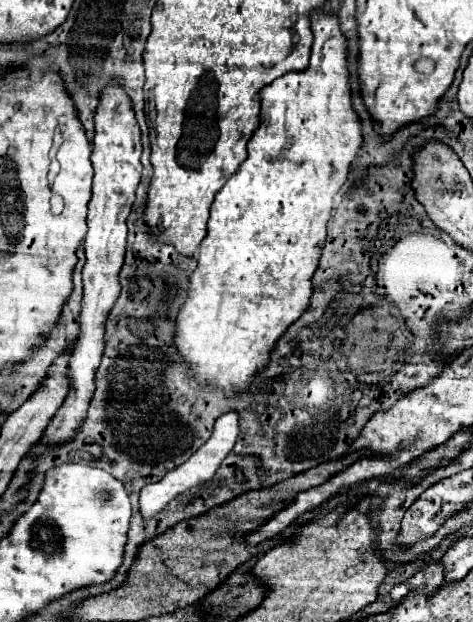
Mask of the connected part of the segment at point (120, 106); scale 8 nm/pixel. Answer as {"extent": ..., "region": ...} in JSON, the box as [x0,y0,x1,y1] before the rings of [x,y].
{"extent":[38,82,142,446],"region":[[[114,82],[102,90],[96,116],[94,116],[94,152],[92,152],[94,180],[92,180],[92,198],[88,202],[88,218],[86,218],[88,234],[84,240],[86,264],[82,270],[82,278],[84,278],[84,300],[82,300],[82,316],[80,316],[82,328],[70,358],[70,394],[66,396],[60,410],[54,414],[52,424],[48,424],[48,428],[44,430],[44,436],[38,446],[70,440],[86,416],[86,408],[94,392],[94,370],[98,368],[104,350],[104,322],[120,294],[118,272],[124,264],[124,248],[126,248],[126,234],[128,234],[126,218],[136,200],[136,188],[142,176],[140,154],[142,154],[140,126],[134,116],[132,100],[124,92],[122,84]]]}

